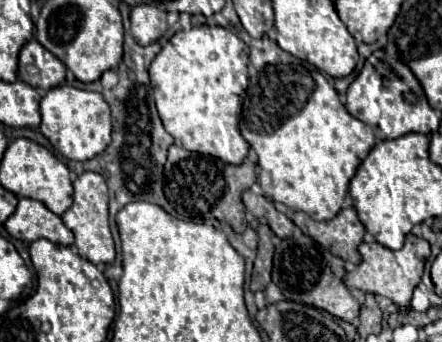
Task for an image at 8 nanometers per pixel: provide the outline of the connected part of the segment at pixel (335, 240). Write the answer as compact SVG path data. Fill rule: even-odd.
M341 209L331 221L313 221L307 213L295 211L291 221L311 239L315 239L321 247L329 249L333 255L359 263L361 255L357 251L359 243L363 241L365 227L357 217L357 211L351 209Z

